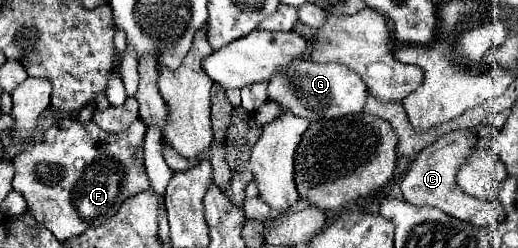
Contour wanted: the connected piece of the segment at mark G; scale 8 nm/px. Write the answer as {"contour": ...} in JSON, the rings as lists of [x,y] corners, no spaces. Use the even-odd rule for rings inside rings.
{"contour":[[[309,57],[293,59],[283,71],[275,73],[269,79],[269,99],[279,103],[283,109],[291,111],[293,115],[305,117],[309,121],[319,119],[335,119],[343,115],[361,113],[365,99],[367,99],[367,87],[355,71],[341,63],[313,63]]]}

